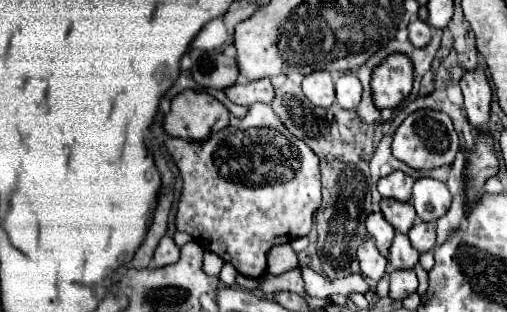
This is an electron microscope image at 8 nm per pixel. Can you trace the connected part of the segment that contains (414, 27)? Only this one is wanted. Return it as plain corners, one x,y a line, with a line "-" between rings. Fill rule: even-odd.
418,17
412,19
412,23
408,23
408,33
414,47
424,47
432,39
432,27
428,27
428,23
420,21

